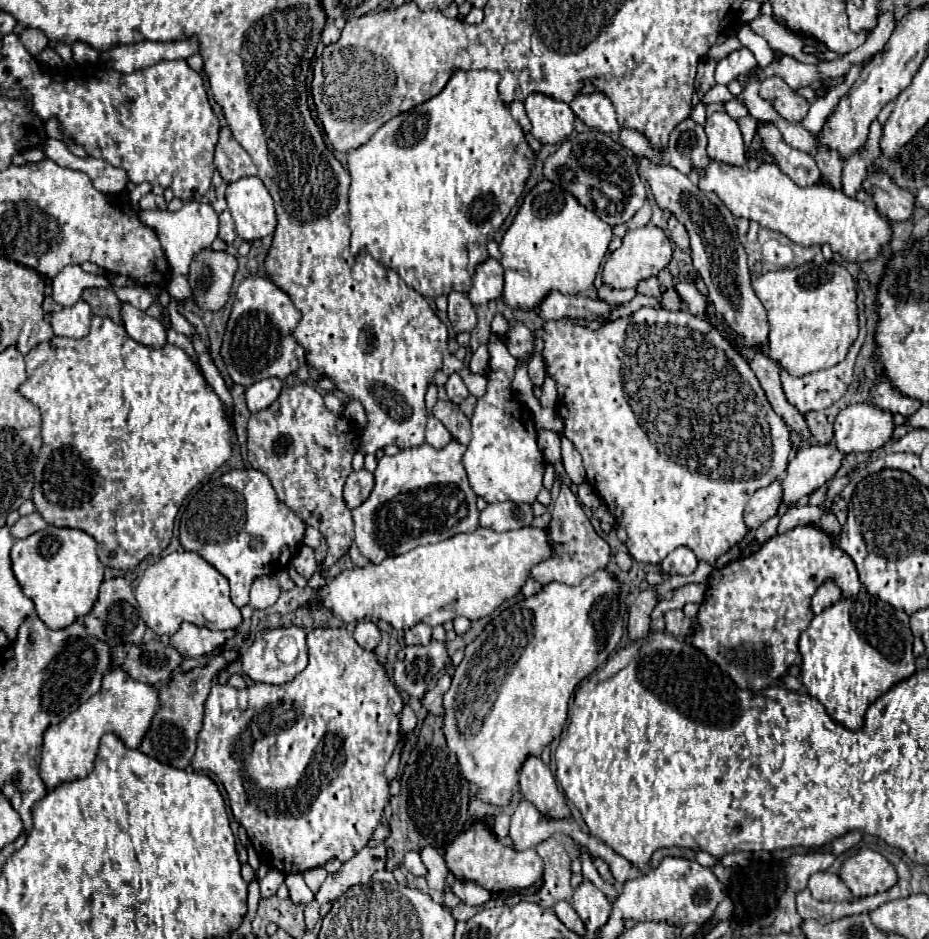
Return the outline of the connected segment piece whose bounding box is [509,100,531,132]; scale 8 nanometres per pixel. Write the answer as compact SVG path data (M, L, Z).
M513 100L513 102L509 104L509 110L511 110L511 116L519 122L519 126L521 126L525 132L531 132L531 122L529 122L529 118L527 118L527 114L525 114L523 102Z

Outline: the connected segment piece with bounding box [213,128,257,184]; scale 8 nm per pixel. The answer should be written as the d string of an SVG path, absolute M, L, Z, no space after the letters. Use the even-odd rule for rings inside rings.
M229 128L219 130L219 142L215 146L215 168L221 178L229 184L243 176L255 176L257 168L251 156L241 148L241 144L233 138Z

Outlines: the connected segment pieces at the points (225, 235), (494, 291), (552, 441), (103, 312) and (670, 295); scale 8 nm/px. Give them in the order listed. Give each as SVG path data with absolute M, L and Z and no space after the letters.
M223 210L219 214L219 234L221 234L221 238L225 242L233 242L237 238L237 234L235 234L235 222L233 222L229 210Z
M489 258L485 264L477 266L473 286L469 290L469 300L473 304L487 304L503 294L503 266Z
M539 430L537 432L537 444L541 446L541 452L549 464L561 462L561 442L559 436L551 430Z
M87 288L83 290L83 300L89 302L93 316L107 316L113 322L121 324L121 316L119 316L119 308L121 308L121 300L107 288Z
M669 288L669 290L663 294L661 306L665 306L667 310L679 310L679 308L681 308L681 298L679 298L679 294L677 294L675 288Z

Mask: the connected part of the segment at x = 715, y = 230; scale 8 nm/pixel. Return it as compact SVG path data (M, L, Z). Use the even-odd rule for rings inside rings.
M641 158L639 174L649 182L655 202L669 210L687 228L691 238L691 258L693 266L709 288L709 302L723 316L725 324L737 334L737 338L747 346L767 344L767 314L759 298L751 288L751 276L747 268L747 254L737 240L737 224L727 206L717 198L717 194L701 192L697 184L671 168L669 164L653 166L649 160ZM667 174L667 176L665 176Z

